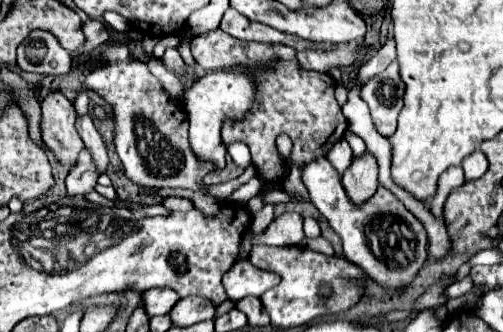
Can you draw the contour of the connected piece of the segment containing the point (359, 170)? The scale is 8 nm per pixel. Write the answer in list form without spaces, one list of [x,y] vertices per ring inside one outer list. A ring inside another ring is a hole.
[[[370,152],[354,158],[350,168],[342,176],[342,186],[354,204],[364,204],[374,196],[378,188],[378,166],[374,164]]]

